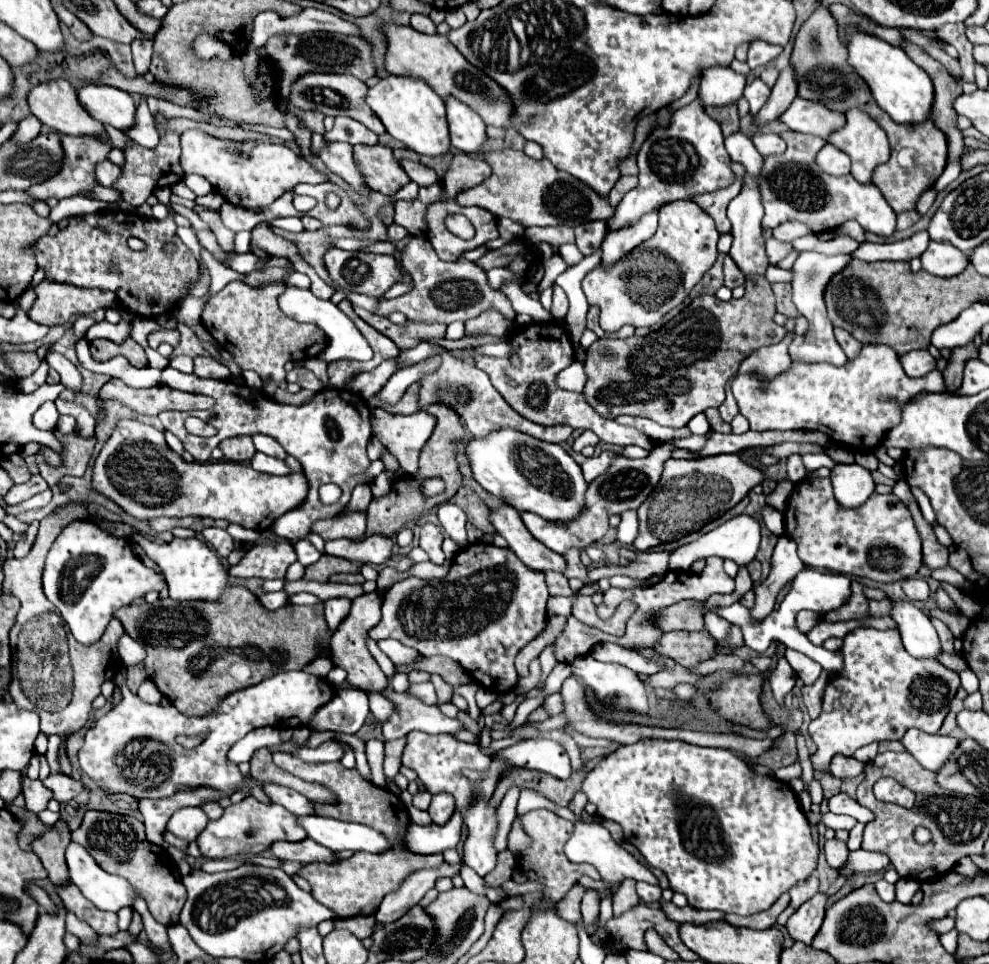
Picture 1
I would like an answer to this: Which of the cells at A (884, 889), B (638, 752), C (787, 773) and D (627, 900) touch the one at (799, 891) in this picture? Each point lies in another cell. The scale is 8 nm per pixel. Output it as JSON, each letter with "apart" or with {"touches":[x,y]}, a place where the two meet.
{"A":"apart","B":{"touches":[800,882]},"C":"apart","D":"apart"}

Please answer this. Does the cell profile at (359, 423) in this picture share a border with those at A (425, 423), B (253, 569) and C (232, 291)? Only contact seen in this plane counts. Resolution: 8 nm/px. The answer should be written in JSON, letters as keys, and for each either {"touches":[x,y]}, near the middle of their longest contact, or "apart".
{"A":{"touches":[370,420]},"B":{"touches":[277,535]},"C":{"touches":[267,393]}}

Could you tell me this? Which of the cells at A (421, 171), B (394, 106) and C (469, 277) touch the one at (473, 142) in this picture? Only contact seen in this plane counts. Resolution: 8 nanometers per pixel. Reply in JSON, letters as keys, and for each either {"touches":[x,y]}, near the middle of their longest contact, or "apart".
{"A":"apart","B":{"touches":[446,123]},"C":"apart"}

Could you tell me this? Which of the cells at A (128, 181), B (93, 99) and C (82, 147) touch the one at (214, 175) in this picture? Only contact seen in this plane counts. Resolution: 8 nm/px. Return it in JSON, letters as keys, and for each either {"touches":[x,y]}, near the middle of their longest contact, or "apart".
{"A":{"touches":[180,155]},"B":"apart","C":"apart"}

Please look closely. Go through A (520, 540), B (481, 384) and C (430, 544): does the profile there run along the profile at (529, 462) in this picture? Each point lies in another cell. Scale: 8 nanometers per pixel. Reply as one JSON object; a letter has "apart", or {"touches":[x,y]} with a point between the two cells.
{"A":{"touches":[513,507]},"B":{"touches":[519,430]},"C":"apart"}

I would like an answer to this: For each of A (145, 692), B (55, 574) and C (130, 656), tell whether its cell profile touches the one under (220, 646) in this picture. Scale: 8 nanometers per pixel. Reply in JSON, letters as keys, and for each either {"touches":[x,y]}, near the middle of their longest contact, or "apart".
{"A":{"touches":[156,686]},"B":{"touches":[125,605]},"C":{"touches":[140,643]}}

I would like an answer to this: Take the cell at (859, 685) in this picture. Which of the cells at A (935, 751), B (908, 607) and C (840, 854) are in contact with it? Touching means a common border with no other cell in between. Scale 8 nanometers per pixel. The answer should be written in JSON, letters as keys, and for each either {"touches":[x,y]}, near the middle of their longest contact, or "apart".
{"A":{"touches":[918,729]},"B":{"touches":[907,651]},"C":"apart"}

